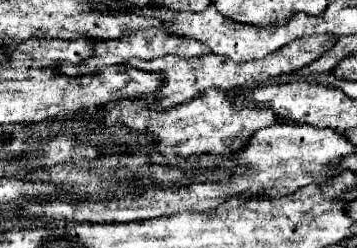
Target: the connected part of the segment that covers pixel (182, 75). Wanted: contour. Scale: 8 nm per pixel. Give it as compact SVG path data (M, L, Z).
M315 34L315 36L307 36L307 38L297 38L295 42L283 46L281 50L259 58L259 60L247 60L247 62L231 62L225 56L217 56L217 54L209 54L205 58L179 58L179 56L161 56L155 60L137 60L133 58L133 62L127 62L133 68L139 70L147 70L147 72L161 72L165 78L165 86L155 94L157 96L157 106L175 106L177 102L189 102L191 98L195 98L197 94L209 90L209 88L217 88L217 90L233 90L237 86L243 84L251 84L251 82L273 82L285 74L291 74L295 70L301 70L303 66L309 66L311 62L315 62L319 56L323 56L329 48L333 48L335 38L329 34Z

